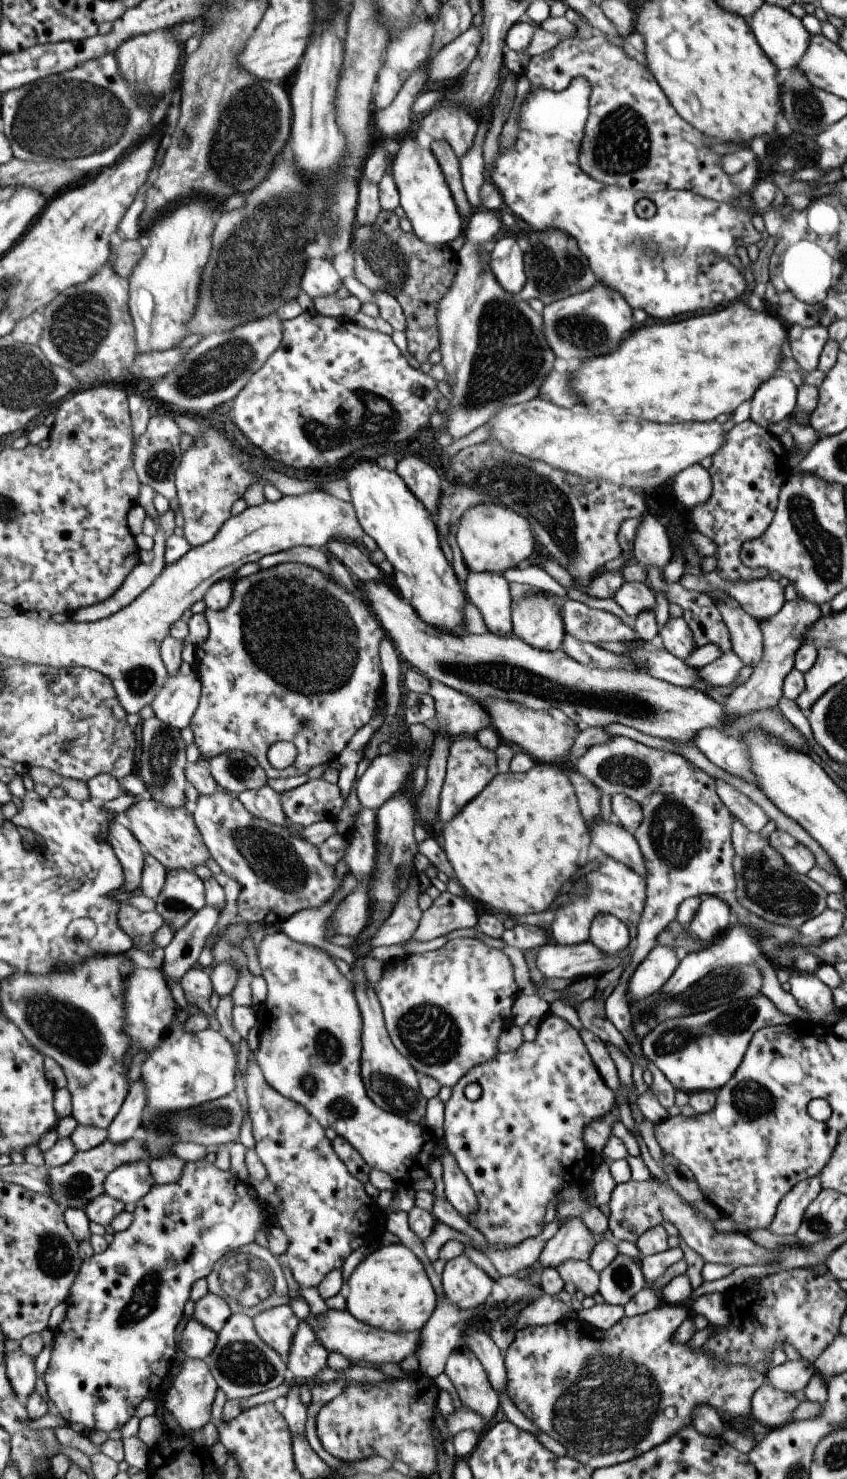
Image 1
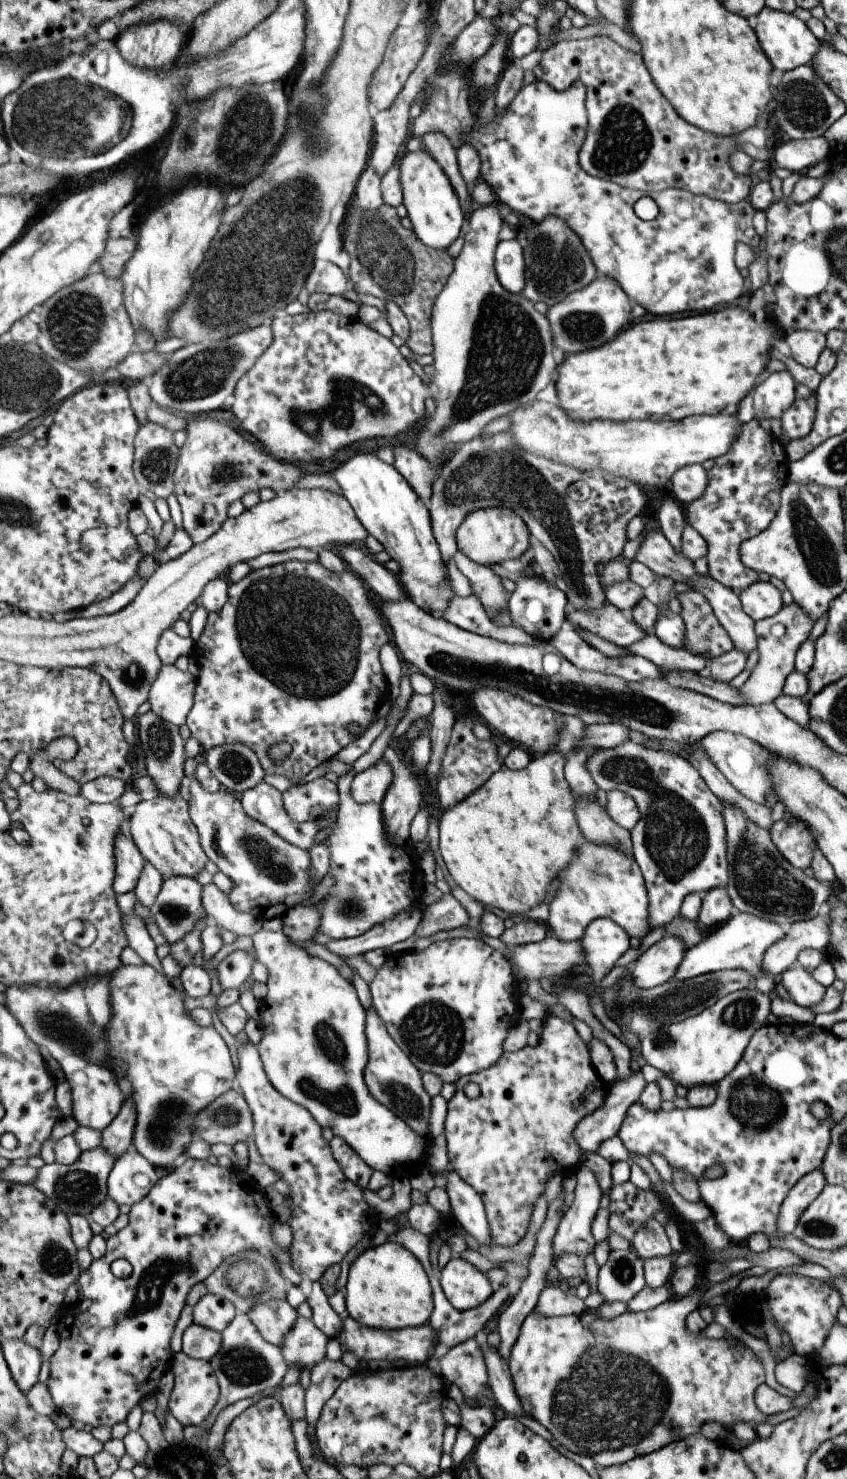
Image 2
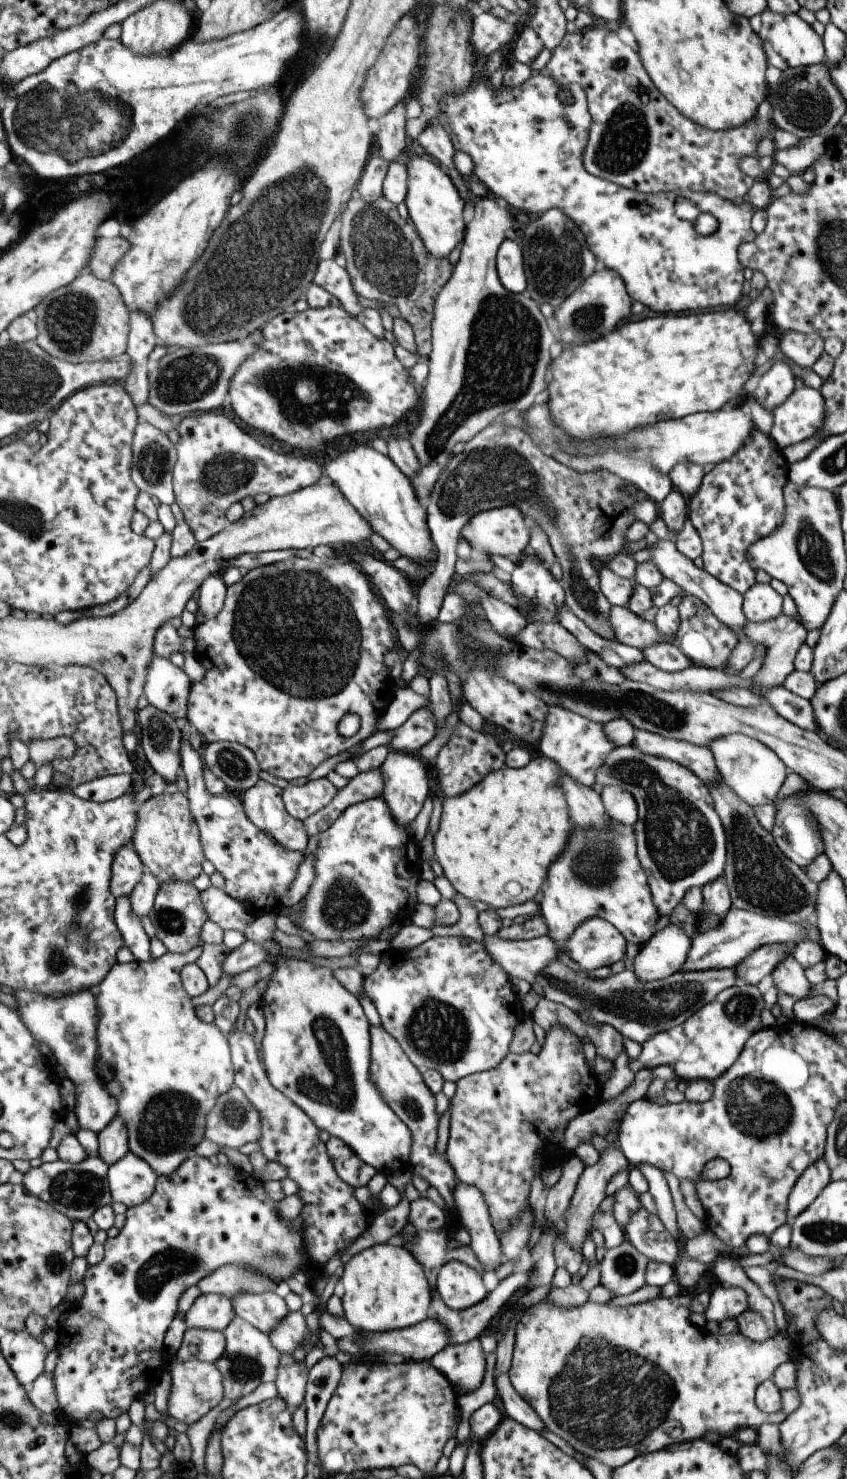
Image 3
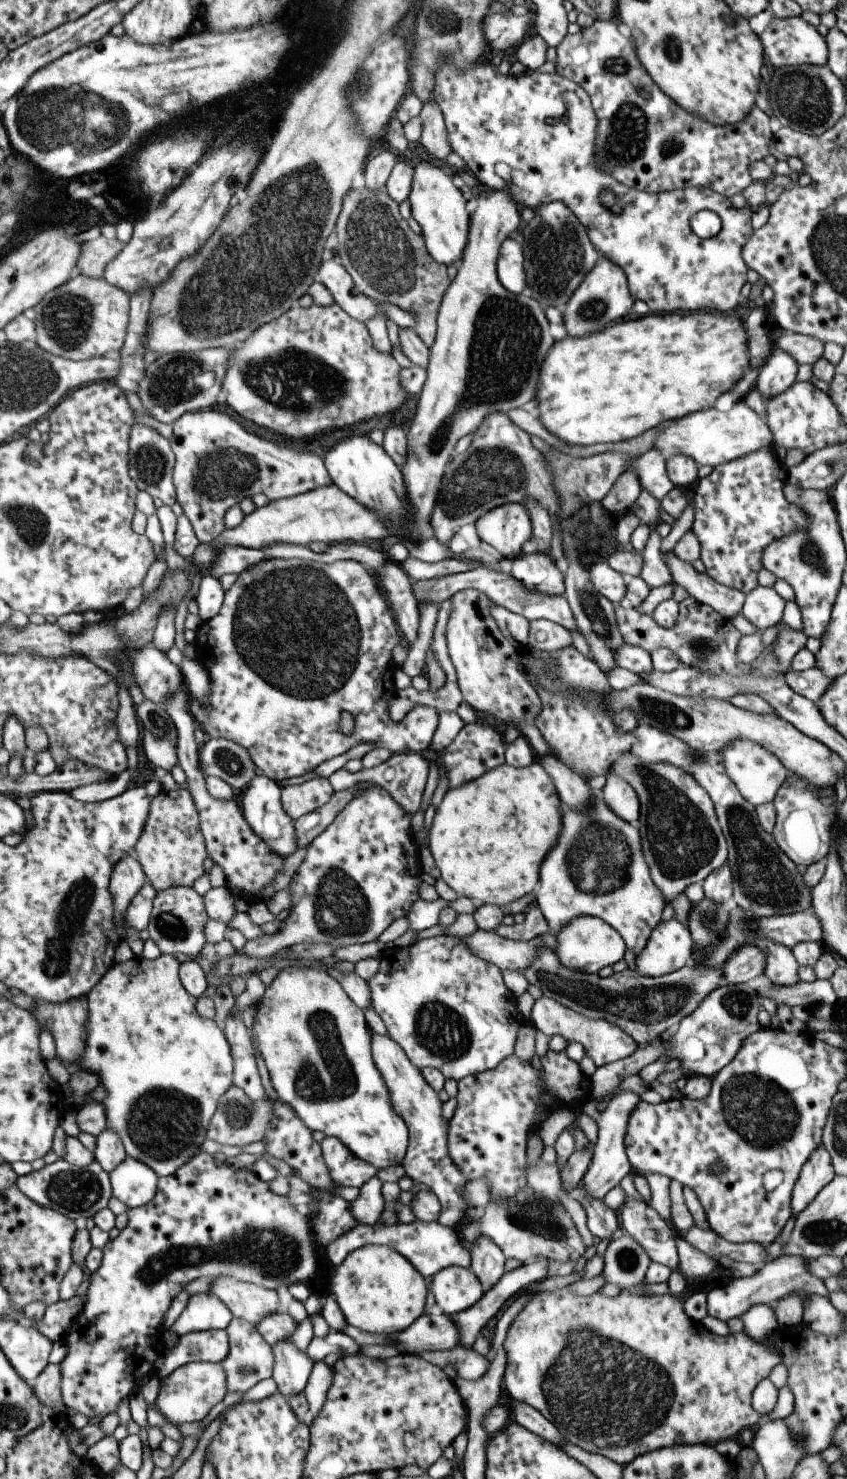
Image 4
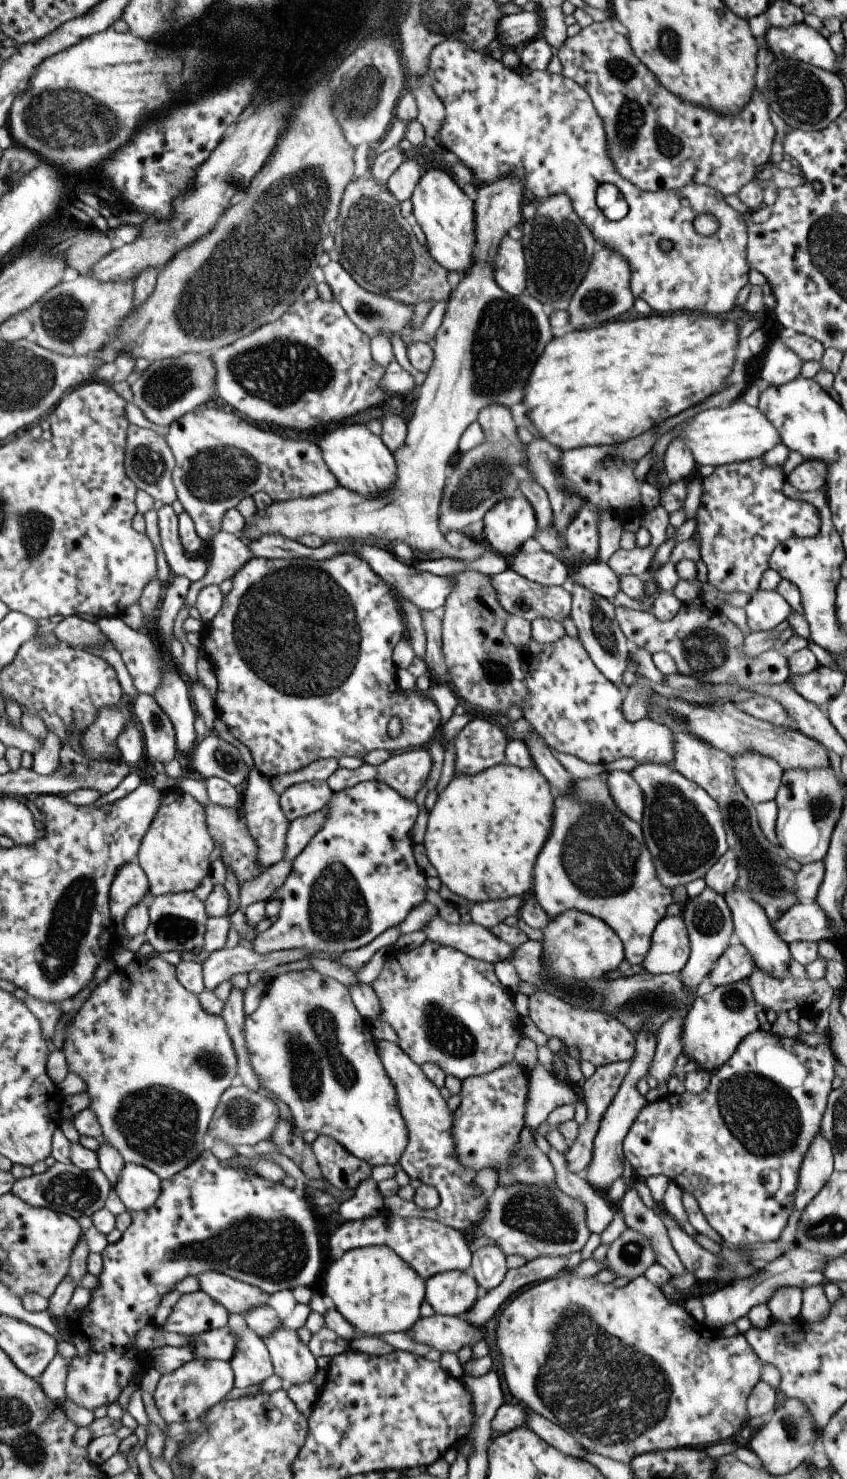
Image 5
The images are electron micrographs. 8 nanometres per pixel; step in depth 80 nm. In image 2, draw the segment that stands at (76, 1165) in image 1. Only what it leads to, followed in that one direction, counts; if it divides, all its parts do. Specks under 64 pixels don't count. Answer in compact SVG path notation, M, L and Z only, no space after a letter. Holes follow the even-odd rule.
M103 1146L92 1151L82 1151L82 1156L76 1163L62 1165L55 1162L41 1167L33 1186L62 1206L66 1215L75 1213L89 1217L90 1212L109 1197L108 1176L117 1159Z

